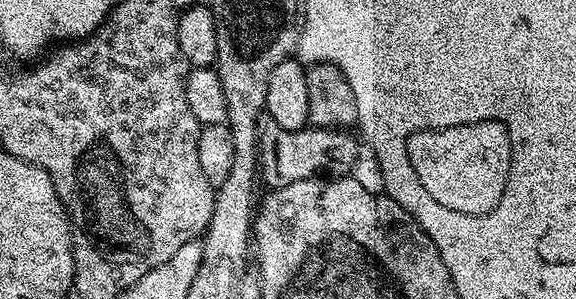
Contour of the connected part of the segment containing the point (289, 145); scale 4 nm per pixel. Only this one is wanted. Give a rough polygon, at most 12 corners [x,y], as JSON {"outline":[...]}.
{"outline":[[335,128],[259,132],[270,189],[344,177],[358,137]]}

